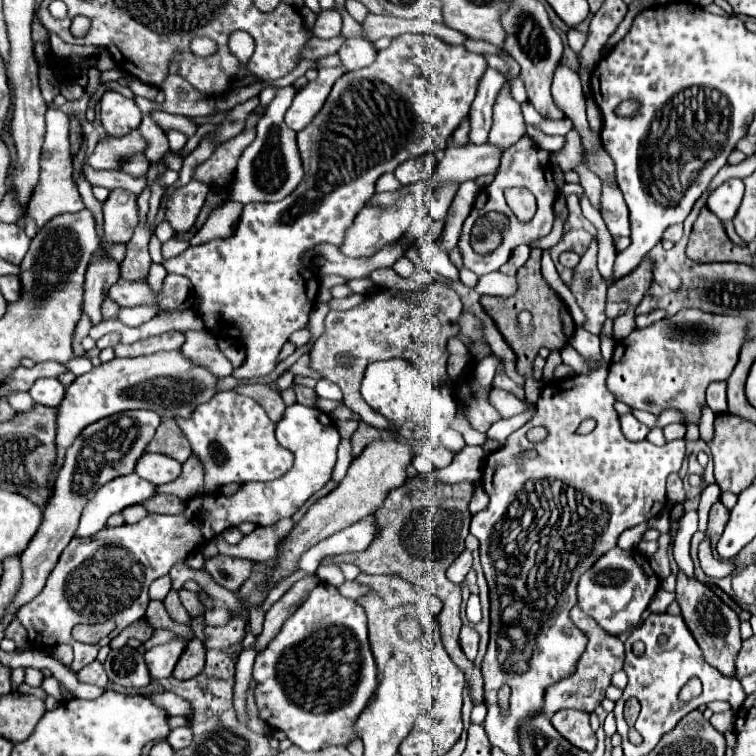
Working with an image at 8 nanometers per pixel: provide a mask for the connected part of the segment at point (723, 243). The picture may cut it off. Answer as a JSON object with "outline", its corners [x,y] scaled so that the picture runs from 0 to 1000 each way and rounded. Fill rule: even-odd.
{"outline":[[[927,275],[925,288],[917,296],[911,323],[906,328],[909,341],[917,347],[980,347],[996,349],[996,339],[988,325],[975,325],[959,310],[954,291],[935,275]]]}

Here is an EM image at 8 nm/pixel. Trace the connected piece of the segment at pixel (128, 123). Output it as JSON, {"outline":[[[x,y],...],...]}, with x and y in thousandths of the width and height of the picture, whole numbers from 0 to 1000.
{"outline":[[[139,122],[134,130],[134,161],[142,177],[165,180],[187,164],[187,146],[157,122]]]}

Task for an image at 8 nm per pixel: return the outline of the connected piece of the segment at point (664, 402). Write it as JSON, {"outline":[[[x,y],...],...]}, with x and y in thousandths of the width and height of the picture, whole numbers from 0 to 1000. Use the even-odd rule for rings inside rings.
{"outline":[[[903,407],[903,410],[898,410],[893,418],[882,418],[882,421],[872,423],[872,426],[856,431],[856,434],[840,434],[829,447],[824,447],[824,450],[819,450],[819,452],[813,455],[813,466],[811,466],[811,474],[808,474],[808,481],[806,481],[803,513],[813,521],[813,526],[816,526],[819,532],[827,532],[827,534],[835,537],[835,540],[845,540],[845,542],[861,545],[861,548],[866,548],[866,550],[872,550],[872,548],[874,548],[877,542],[882,542],[882,540],[893,540],[893,542],[898,542],[898,545],[903,548],[903,558],[906,558],[906,561],[909,561],[909,558],[925,561],[925,556],[927,556],[927,542],[930,542],[933,534],[935,534],[935,532],[933,532],[933,516],[935,516],[935,511],[938,511],[940,505],[962,503],[962,500],[967,497],[967,492],[970,492],[970,487],[972,487],[972,481],[975,481],[975,476],[978,476],[978,463],[980,463],[985,447],[988,447],[988,423],[978,423],[978,418],[951,418],[951,415],[935,415],[935,413],[919,410],[919,407]]]}

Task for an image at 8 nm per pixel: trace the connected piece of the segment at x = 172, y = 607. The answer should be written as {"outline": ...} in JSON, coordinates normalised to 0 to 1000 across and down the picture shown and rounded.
{"outline":[[[226,779],[216,799],[231,823],[251,827],[251,813],[239,799],[235,783]]]}

